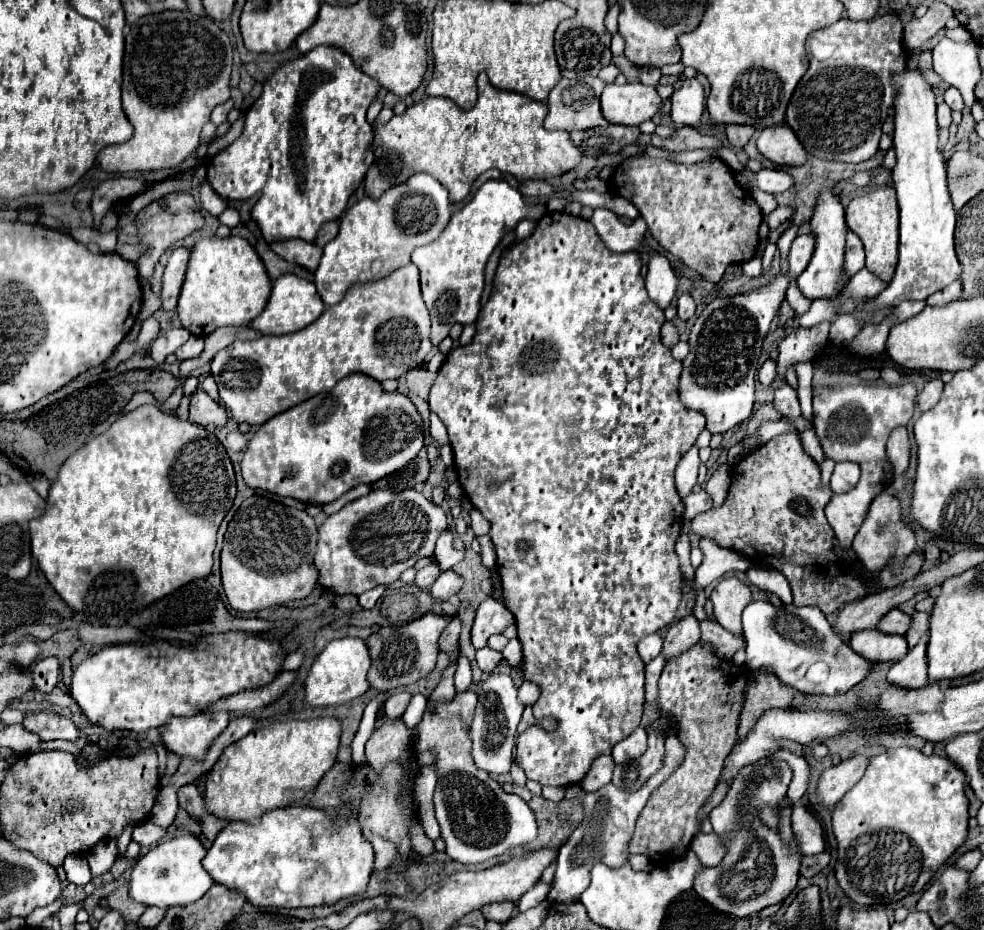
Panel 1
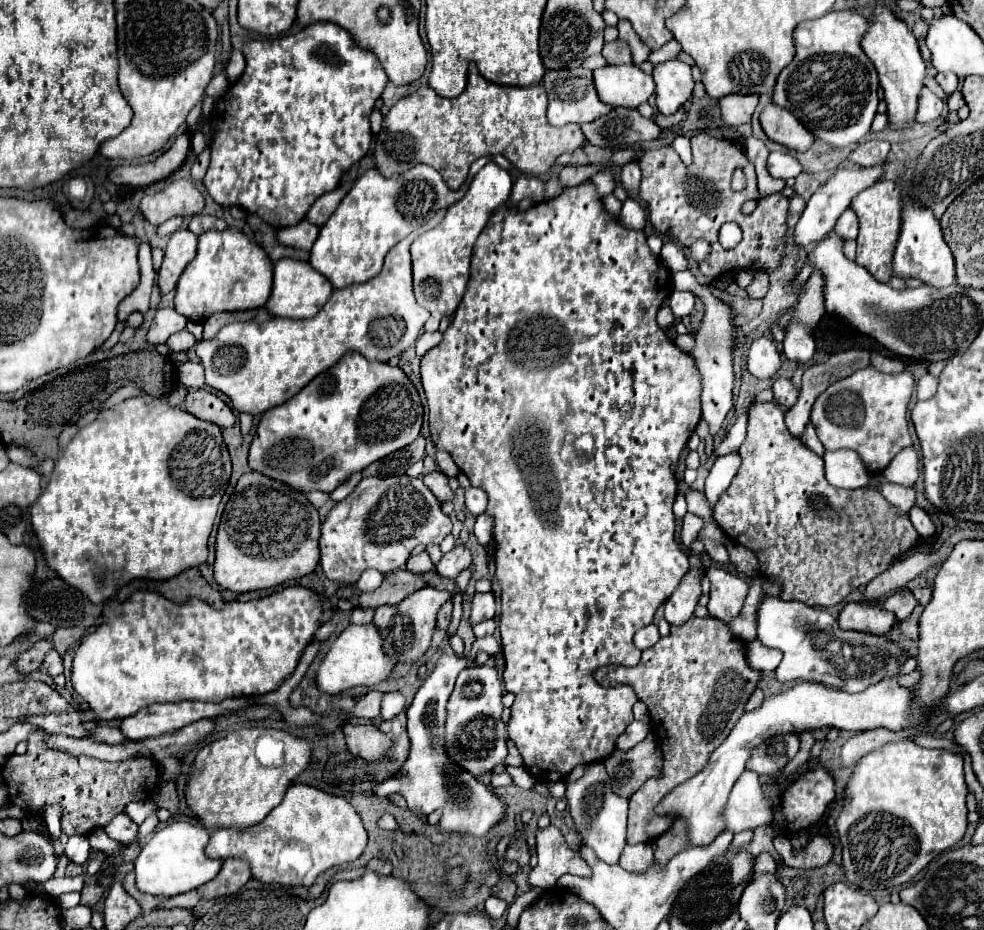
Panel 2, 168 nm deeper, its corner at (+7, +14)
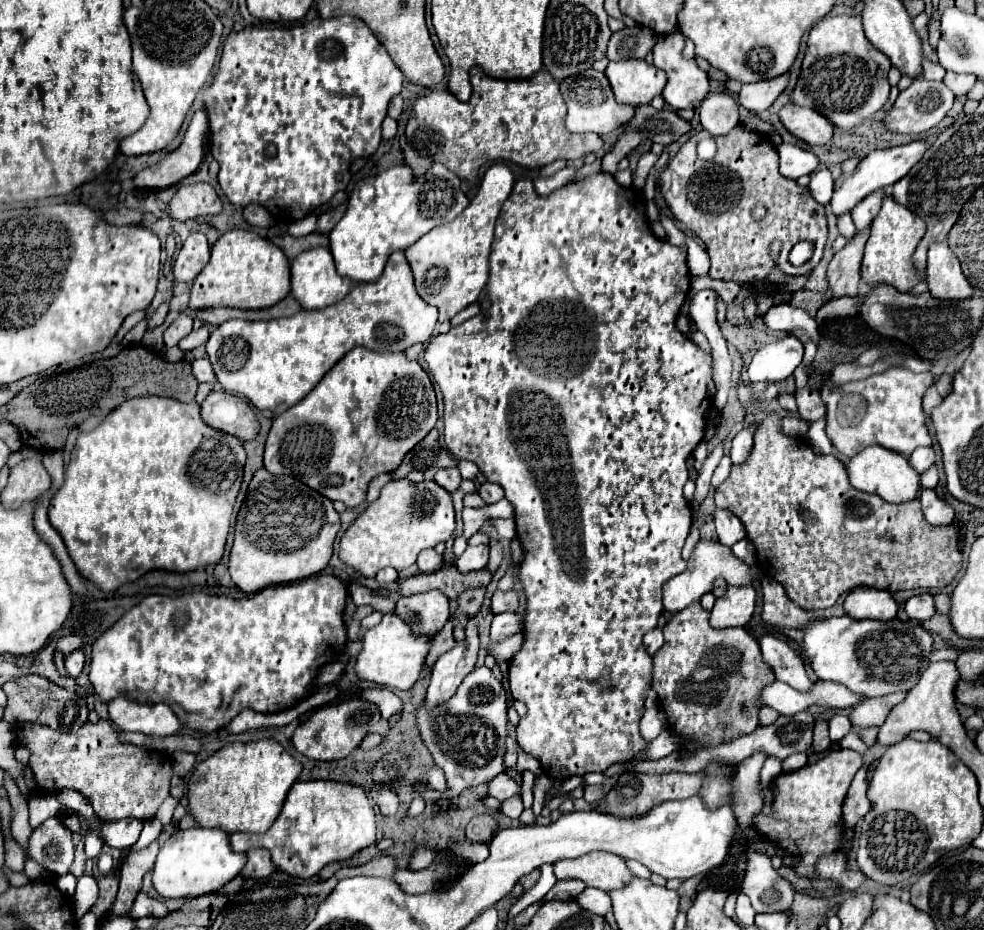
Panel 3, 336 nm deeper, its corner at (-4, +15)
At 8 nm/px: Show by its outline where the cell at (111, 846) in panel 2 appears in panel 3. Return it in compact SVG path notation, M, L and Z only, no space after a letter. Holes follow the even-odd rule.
M61 789L57 795L55 795L67 809L75 813L79 813L81 817L85 817L89 821L89 827L91 829L97 829L97 823L99 819L95 817L93 809L91 809L91 803L87 803L87 799L81 795L81 793L75 793L73 789Z

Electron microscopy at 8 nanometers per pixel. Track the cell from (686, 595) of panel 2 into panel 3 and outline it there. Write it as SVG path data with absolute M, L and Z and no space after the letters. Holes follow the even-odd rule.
M701 539L691 557L687 559L687 569L685 573L679 573L675 575L671 581L667 581L667 585L663 585L663 605L667 611L675 613L675 611L681 611L685 609L687 605L695 603L701 599L703 593L707 593L709 589L713 589L713 581L717 577L723 577L729 585L753 585L757 581L757 573L751 565L739 561L733 553L731 553L731 547L725 547L721 545L719 541L707 541L707 539Z

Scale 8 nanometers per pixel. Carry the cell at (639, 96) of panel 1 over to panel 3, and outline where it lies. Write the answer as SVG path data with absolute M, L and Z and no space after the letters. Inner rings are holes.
M643 59L613 61L607 65L605 75L613 85L615 99L619 103L629 103L635 107L651 103L655 95L661 95L667 81L665 71L649 65Z

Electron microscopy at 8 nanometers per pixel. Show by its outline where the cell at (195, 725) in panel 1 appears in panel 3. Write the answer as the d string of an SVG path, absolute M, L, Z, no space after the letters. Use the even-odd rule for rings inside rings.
M115 697L107 705L111 721L125 733L139 731L163 737L183 729L177 715L165 703L137 703L127 697Z

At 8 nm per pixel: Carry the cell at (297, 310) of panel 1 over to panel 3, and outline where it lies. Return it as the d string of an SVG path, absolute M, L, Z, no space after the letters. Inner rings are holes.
M315 247L303 251L291 263L291 295L303 305L303 309L323 309L337 301L341 301L353 283L347 277L339 277L335 271L335 263L331 261L331 251L327 247Z

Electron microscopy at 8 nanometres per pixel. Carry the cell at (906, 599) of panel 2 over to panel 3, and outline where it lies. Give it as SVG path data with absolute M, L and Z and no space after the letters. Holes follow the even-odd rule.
M923 593L923 595L915 595L911 597L907 603L905 603L905 611L911 619L917 619L917 621L927 621L935 615L935 601L933 601L933 595L929 593Z

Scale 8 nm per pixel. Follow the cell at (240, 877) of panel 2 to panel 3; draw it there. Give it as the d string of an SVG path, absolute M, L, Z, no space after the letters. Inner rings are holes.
M251 849L247 851L247 865L241 871L243 877L269 877L275 871L275 865L271 861L271 853L267 853L267 849Z

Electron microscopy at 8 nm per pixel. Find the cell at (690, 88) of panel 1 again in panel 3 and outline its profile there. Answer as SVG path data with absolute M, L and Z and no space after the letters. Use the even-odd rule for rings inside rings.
M677 31L675 35L659 37L657 43L655 43L655 49L653 49L653 59L655 59L653 65L667 73L667 85L663 89L663 99L675 111L699 107L699 103L709 93L709 75L697 67L695 59L683 57L683 47L685 47L685 37L683 37L681 31Z

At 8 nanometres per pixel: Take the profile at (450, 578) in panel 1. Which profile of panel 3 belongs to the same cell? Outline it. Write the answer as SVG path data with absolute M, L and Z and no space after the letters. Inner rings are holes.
M469 545L465 549L465 553L455 561L457 569L461 573L469 573L469 571L477 571L477 569L483 569L489 561L489 545Z

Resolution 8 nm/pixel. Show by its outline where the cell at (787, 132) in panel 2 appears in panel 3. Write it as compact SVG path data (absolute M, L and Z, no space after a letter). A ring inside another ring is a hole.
M787 103L779 113L783 125L801 141L809 145L825 145L835 131L835 125L827 121L821 113L815 113L815 109L799 107L795 103Z

